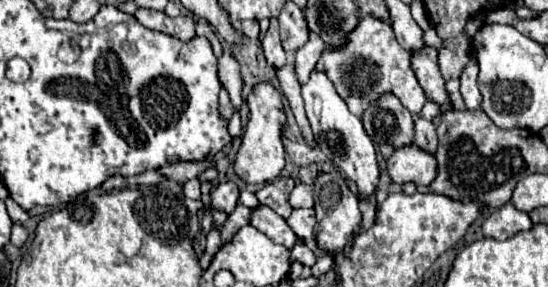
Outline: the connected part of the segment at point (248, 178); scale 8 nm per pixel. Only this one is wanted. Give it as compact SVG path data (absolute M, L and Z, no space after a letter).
M267 81L253 83L247 95L247 109L249 121L243 133L241 147L235 157L235 173L245 183L269 183L279 177L285 167L285 147L283 147L283 133L287 127L287 113L283 107L283 95Z

